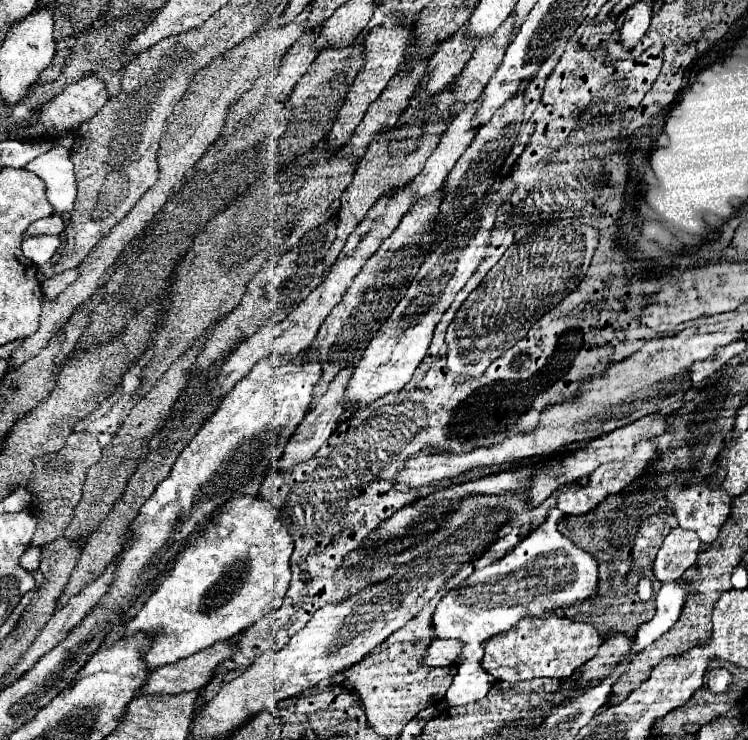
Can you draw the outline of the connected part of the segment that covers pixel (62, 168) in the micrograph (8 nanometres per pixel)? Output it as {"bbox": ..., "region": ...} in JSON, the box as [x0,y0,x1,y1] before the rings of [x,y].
{"bbox":[26,147,76,215],"region":[[[52,147],[44,155],[36,157],[26,165],[28,171],[36,173],[46,186],[47,198],[57,215],[68,213],[76,199],[74,163],[66,147]]]}

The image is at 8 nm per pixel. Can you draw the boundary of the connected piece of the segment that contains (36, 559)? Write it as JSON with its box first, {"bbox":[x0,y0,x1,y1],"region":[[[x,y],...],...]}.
{"bbox":[22,547,44,571],"region":[[[30,547],[30,549],[24,553],[24,557],[22,557],[24,567],[26,567],[28,571],[36,571],[36,569],[40,567],[42,555],[44,555],[44,551],[42,551],[40,547]]]}

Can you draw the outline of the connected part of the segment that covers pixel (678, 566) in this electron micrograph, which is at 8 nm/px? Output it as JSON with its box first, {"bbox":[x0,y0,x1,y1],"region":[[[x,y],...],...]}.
{"bbox":[654,527,700,581],"region":[[[680,527],[672,529],[656,555],[654,575],[660,581],[672,581],[682,577],[684,571],[694,565],[698,549],[700,539],[694,531],[684,531]]]}

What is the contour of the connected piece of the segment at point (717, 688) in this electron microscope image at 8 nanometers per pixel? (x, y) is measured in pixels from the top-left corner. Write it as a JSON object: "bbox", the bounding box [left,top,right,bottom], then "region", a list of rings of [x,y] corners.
{"bbox":[707,668,732,693],"region":[[[717,668],[709,671],[707,677],[708,688],[714,693],[725,692],[732,684],[732,676],[724,668]]]}

